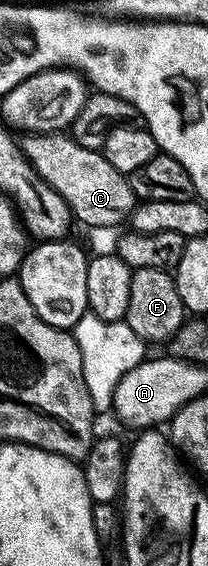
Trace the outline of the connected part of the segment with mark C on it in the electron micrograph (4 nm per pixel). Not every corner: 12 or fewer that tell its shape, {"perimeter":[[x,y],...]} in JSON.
{"perimeter":[[69,133],[20,145],[86,226],[134,213],[129,177]]}

